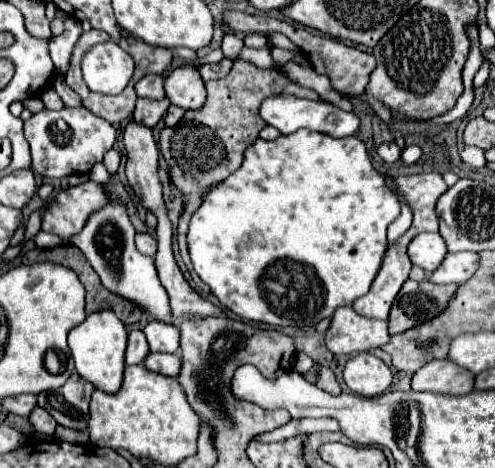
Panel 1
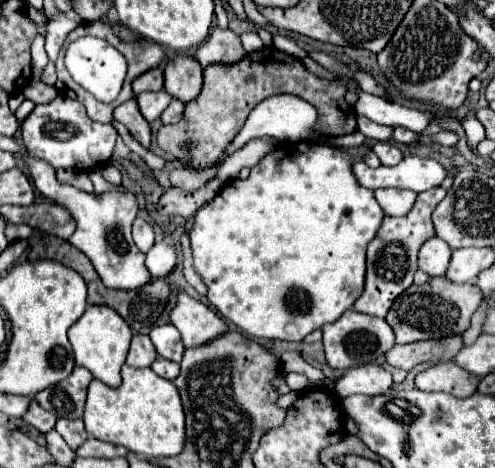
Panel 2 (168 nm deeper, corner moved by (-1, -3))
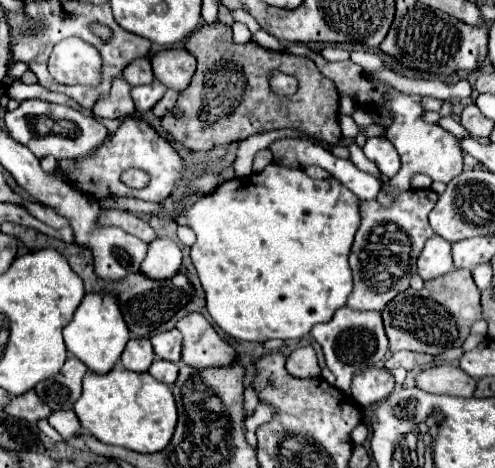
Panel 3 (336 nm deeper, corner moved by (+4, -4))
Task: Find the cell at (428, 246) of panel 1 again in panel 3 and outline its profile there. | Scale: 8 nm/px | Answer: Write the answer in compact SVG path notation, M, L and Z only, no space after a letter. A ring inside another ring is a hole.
M432 236L424 246L420 260L418 260L418 274L422 280L432 280L444 276L448 270L454 268L450 242L442 236Z

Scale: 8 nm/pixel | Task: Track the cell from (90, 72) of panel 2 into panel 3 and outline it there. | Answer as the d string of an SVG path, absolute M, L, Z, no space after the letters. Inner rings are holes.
M66 38L54 46L48 60L48 72L60 84L88 84L100 82L102 60L94 46L80 38Z

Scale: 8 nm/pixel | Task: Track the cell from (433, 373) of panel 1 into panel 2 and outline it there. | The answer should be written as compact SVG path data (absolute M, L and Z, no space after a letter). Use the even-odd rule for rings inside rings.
M455 361L437 363L415 377L415 387L421 391L445 391L455 397L469 397L477 391L479 377L473 377L461 369Z

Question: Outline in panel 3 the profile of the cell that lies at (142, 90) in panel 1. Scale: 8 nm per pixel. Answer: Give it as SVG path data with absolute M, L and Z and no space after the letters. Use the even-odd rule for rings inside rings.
M136 58L132 60L122 74L130 86L140 86L140 84L150 84L154 80L152 68L150 68L150 60L148 58Z

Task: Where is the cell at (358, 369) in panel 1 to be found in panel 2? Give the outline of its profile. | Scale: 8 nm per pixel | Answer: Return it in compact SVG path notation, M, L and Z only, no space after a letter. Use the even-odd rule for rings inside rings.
M361 365L349 369L337 383L335 391L339 397L349 397L355 393L361 395L383 395L391 389L391 373L381 365Z

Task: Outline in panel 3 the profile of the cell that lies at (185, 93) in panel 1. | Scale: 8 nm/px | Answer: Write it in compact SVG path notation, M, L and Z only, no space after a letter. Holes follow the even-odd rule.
M186 48L160 50L150 56L150 64L156 80L176 92L182 92L190 84L196 70L196 58Z

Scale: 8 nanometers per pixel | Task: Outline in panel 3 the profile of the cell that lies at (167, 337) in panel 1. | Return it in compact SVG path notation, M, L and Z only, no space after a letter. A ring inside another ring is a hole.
M168 330L162 334L156 334L150 338L154 352L158 358L168 360L168 362L178 362L180 360L180 350L182 350L182 334L178 330Z

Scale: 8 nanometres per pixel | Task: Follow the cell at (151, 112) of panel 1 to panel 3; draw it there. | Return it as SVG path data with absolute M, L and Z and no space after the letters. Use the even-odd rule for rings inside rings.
M154 80L152 84L146 84L146 86L134 86L132 88L132 100L136 104L136 110L138 112L146 112L150 110L166 92L166 86L160 84L158 80Z

